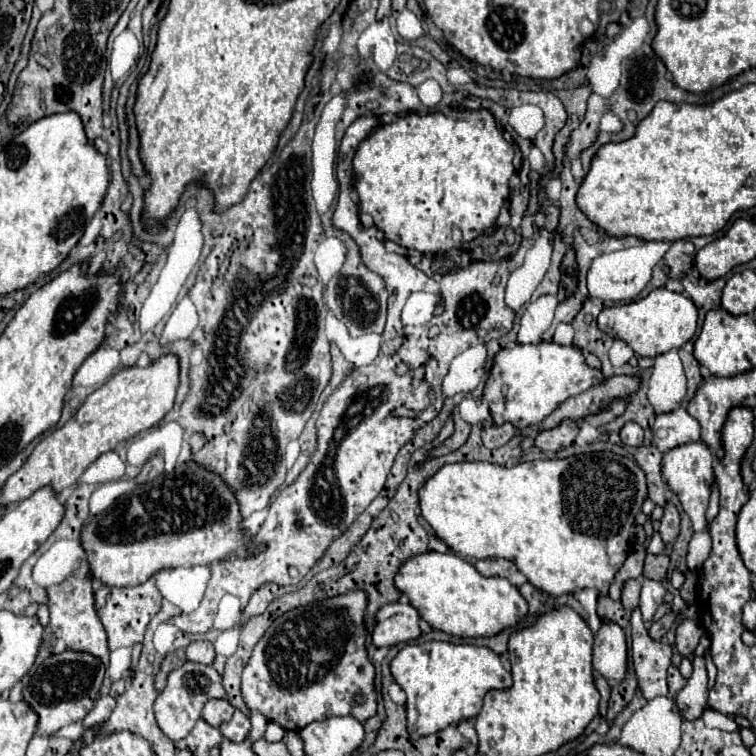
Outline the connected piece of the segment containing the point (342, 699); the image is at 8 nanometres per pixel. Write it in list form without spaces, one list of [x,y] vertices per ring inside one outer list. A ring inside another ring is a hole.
[[[348,591],[280,615],[256,643],[250,661],[242,671],[242,697],[246,705],[288,731],[302,731],[312,721],[340,715],[350,715],[362,723],[374,717],[378,711],[374,687],[376,669],[364,647],[368,637],[364,623],[366,607],[368,595],[364,595],[364,591]]]

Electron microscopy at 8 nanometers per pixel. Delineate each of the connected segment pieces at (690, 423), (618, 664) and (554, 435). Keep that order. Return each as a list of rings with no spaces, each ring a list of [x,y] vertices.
[[[676,409],[670,413],[660,413],[652,425],[652,443],[662,451],[670,451],[674,447],[700,441],[700,425],[694,417],[686,413],[686,409]]]
[[[602,623],[594,639],[594,669],[610,683],[620,683],[628,671],[624,631],[614,623]]]
[[[562,421],[558,427],[542,431],[536,435],[534,445],[542,451],[560,451],[574,443],[578,435],[578,423],[574,421]]]

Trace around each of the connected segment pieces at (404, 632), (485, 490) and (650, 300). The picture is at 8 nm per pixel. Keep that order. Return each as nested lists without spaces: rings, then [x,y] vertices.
[[[402,599],[392,605],[384,605],[378,611],[378,623],[372,631],[372,643],[376,647],[392,647],[398,643],[414,641],[420,635],[420,613],[406,599]]]
[[[602,451],[568,459],[522,461],[510,469],[480,461],[452,463],[420,489],[420,511],[434,535],[462,557],[512,559],[536,589],[554,597],[578,589],[596,589],[598,597],[604,597],[628,557],[634,513],[642,509],[646,495],[644,471],[628,457]]]
[[[654,289],[648,297],[630,303],[630,305],[614,305],[604,309],[598,315],[598,327],[610,335],[612,339],[620,339],[628,343],[638,357],[656,357],[664,351],[678,349],[694,337],[698,321],[698,309],[690,297],[682,293],[672,293],[668,289]]]

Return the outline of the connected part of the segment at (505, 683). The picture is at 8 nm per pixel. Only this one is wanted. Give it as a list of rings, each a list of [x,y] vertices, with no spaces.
[[[442,641],[406,645],[390,663],[390,671],[410,701],[408,733],[412,739],[474,719],[480,713],[482,699],[488,691],[512,687],[512,675],[502,667],[500,657],[488,647],[474,645],[452,645]]]

